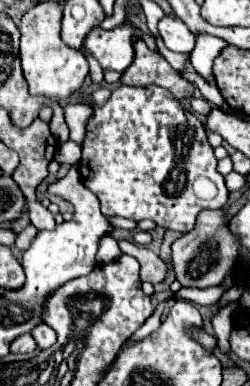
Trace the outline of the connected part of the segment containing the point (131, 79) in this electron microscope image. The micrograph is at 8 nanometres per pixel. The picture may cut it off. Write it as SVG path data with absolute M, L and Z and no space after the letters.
M141 38L133 40L133 48L135 48L135 58L133 64L121 74L121 84L135 88L145 88L155 84L169 90L177 100L193 96L195 86L187 82L177 70L173 70L159 52L149 50Z

